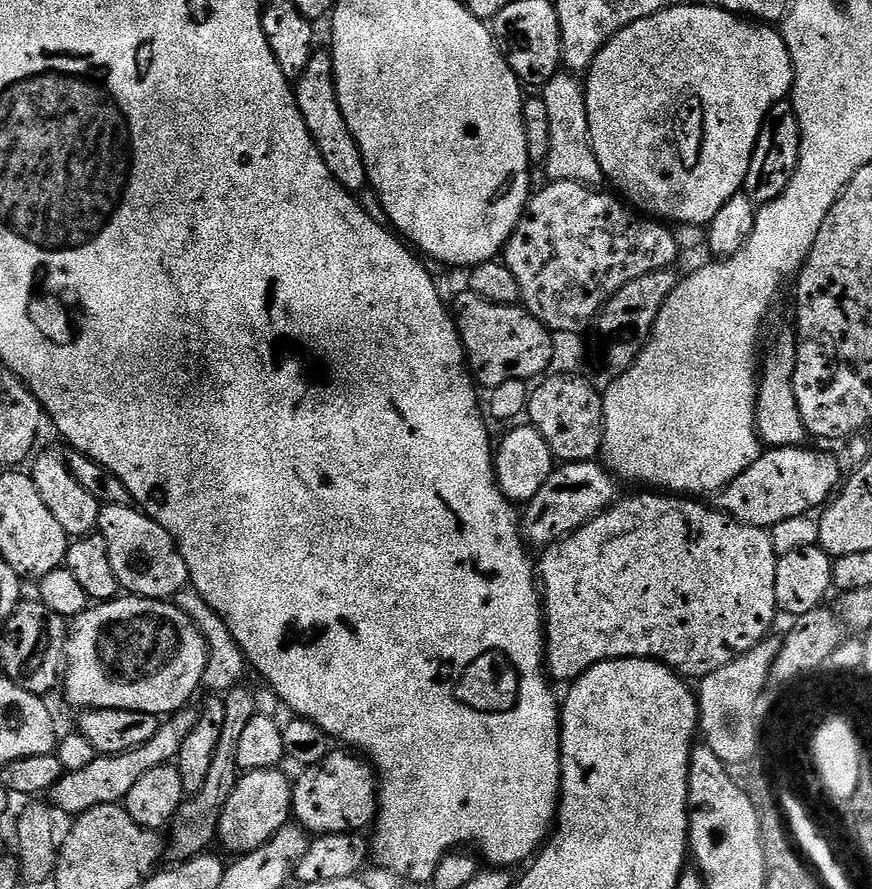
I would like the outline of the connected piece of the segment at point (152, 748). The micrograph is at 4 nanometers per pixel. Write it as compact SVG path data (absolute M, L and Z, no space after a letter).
M185 706L180 711L171 713L161 723L158 734L154 734L154 738L150 738L150 742L146 742L141 748L120 752L117 756L97 755L96 760L83 770L65 772L50 793L50 800L53 800L51 803L57 809L60 807L62 811L72 812L71 814L89 812L94 806L103 804L120 804L128 797L130 790L134 790L134 785L140 781L142 774L150 774L150 770L172 764L179 757L182 746L186 738L190 738L190 730L194 730L199 717L200 713L195 707L192 709L192 706Z

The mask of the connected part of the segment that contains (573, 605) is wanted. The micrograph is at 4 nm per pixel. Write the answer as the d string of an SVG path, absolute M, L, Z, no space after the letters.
M656 494L660 496L632 496L621 498L616 501L612 507L606 509L605 512L600 513L588 524L583 524L577 532L572 532L570 535L564 537L562 540L556 541L554 544L549 544L543 549L544 557L538 560L538 580L542 585L542 599L544 602L544 631L546 633L546 671L553 681L565 680L571 682L577 680L583 672L588 668L593 668L595 664L601 664L604 660L658 660L661 664L668 665L673 672L685 678L701 678L714 672L714 670L721 669L726 663L734 661L742 654L746 654L754 646L758 646L764 639L770 636L773 631L772 623L775 622L776 616L778 617L778 609L776 607L776 594L774 592L774 574L776 573L776 561L778 554L774 550L774 542L772 541L771 531L763 528L755 528L749 524L743 524L741 520L733 520L731 516L717 510L715 507L709 506L707 508L704 504L695 504L695 499L681 498L676 494Z

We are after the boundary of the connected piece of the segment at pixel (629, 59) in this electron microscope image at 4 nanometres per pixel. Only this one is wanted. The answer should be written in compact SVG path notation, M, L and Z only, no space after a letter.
M682 2L678 6L664 8L661 12L655 12L626 26L618 34L614 34L610 42L604 44L603 50L596 55L592 67L587 71L584 84L586 114L590 122L590 142L594 158L598 158L598 166L605 181L609 185L612 183L617 188L615 191L633 209L676 226L681 224L707 226L714 218L714 214L718 214L718 210L722 210L722 206L726 206L726 202L730 202L730 198L743 189L744 179L750 170L750 158L754 154L754 146L758 142L758 134L764 125L766 114L774 104L787 101L792 91L794 70L790 50L783 35L772 28L775 27L764 22L753 22L735 12L727 12L724 8L711 8L706 2L700 4Z

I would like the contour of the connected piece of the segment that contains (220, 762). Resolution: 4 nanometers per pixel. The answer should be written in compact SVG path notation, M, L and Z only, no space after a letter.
M247 686L231 688L223 697L226 706L226 722L222 722L222 738L218 742L218 750L210 764L210 774L206 774L206 782L200 792L191 798L185 799L179 812L172 820L170 833L172 841L167 841L166 856L172 862L193 860L195 856L205 855L208 848L217 839L220 830L220 809L226 806L230 794L236 789L236 782L242 775L242 769L238 766L238 746L242 742L242 734L246 734L246 726L250 718L258 714L256 707L256 692Z

